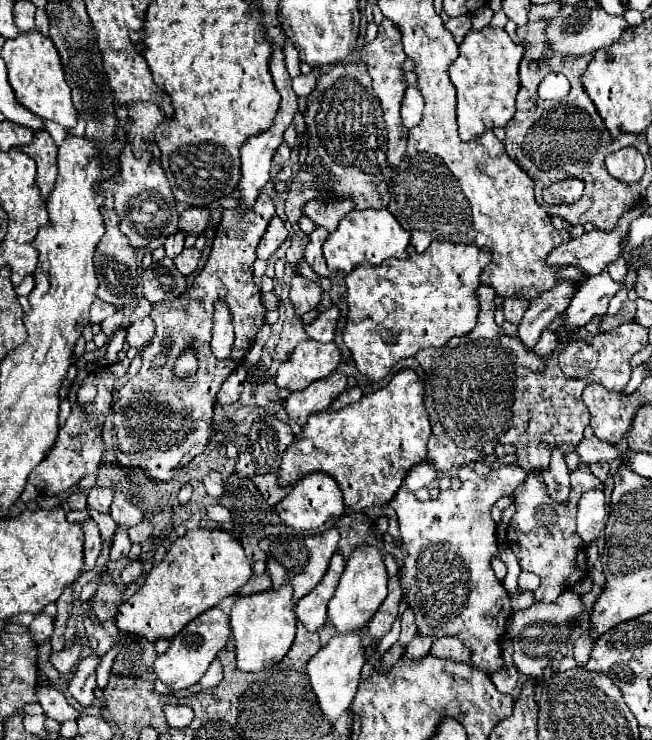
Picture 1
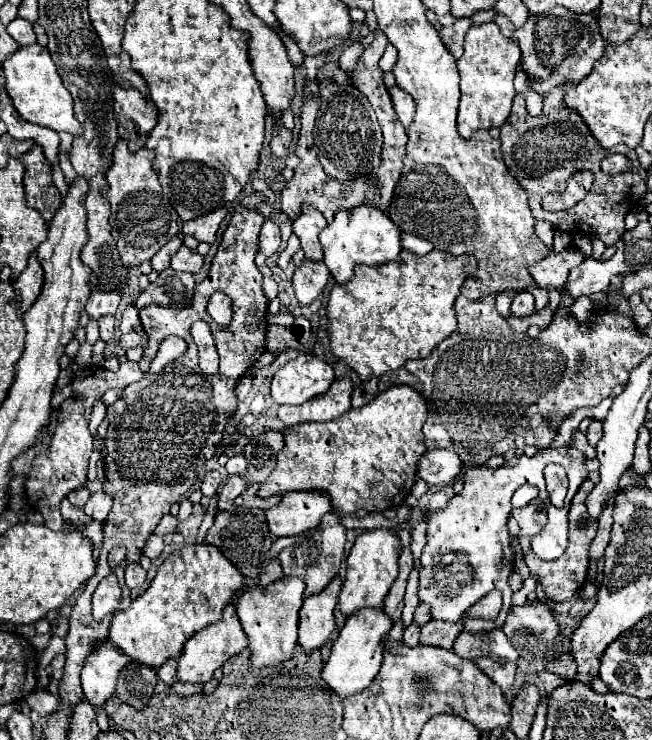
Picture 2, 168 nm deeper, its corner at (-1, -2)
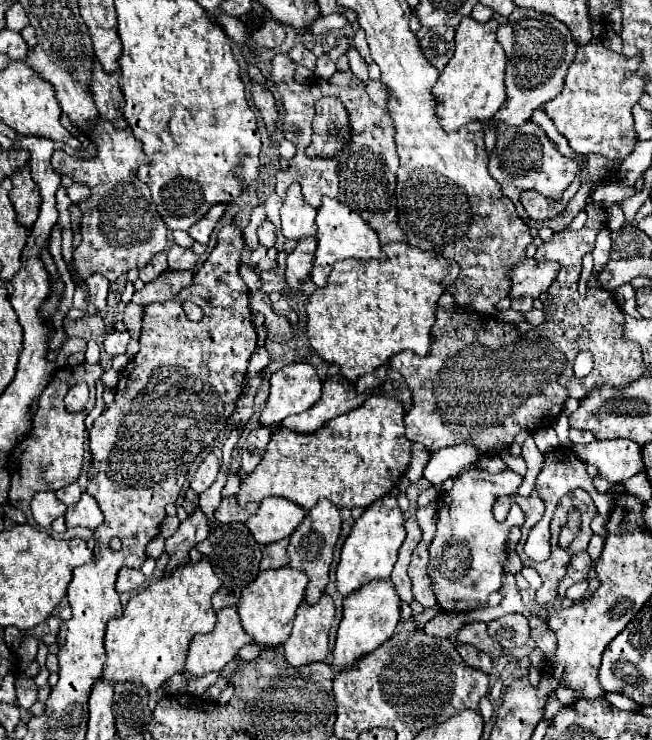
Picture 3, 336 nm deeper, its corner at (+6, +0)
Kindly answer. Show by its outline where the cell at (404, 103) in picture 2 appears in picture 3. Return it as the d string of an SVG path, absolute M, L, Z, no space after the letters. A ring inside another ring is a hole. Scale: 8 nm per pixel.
M367 80L365 86L367 86L367 92L369 92L371 100L373 100L377 106L381 106L381 108L387 110L387 104L389 104L389 100L387 100L387 98L389 98L389 90L385 88L385 84L383 84L381 80Z

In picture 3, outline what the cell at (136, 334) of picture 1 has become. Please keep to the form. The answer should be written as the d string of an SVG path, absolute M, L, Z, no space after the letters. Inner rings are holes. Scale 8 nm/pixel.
M113 332L105 338L105 352L109 356L117 356L117 354L123 354L125 352L125 346L129 342L129 332Z

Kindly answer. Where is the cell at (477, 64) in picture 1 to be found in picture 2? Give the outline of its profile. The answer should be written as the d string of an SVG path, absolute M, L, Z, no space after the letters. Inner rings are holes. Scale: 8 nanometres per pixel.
M472 24L466 32L464 54L456 62L460 72L460 108L458 108L458 134L470 138L472 132L482 128L498 128L510 114L514 92L514 76L520 60L520 48L510 38L504 38L500 28L490 24Z

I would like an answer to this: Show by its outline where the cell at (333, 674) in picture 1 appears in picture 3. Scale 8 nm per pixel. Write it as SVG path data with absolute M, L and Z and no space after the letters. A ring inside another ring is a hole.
M389 580L371 582L369 586L363 586L361 590L349 594L343 602L343 620L337 630L331 670L335 674L351 670L363 656L379 648L389 636L393 636L393 630L399 622L399 606L401 600L397 600L397 592L393 590L393 584Z

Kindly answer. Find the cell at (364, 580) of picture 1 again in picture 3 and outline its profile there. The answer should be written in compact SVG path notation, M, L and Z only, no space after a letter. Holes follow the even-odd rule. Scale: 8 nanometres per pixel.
M395 496L379 498L377 502L367 506L363 516L355 520L351 534L347 536L341 550L341 560L337 566L337 582L335 582L341 596L347 596L373 580L387 580L397 562L397 552L403 540L405 540L403 512L399 510Z

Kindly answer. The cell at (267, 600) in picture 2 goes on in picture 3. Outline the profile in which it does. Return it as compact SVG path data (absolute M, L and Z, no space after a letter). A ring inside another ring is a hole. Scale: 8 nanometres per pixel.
M283 566L277 570L259 572L259 576L249 586L243 588L241 600L237 604L237 612L241 618L241 626L255 640L257 646L263 646L263 648L279 646L289 638L293 620L295 620L295 610L299 608L299 604L305 598L307 582L309 580L303 572Z

